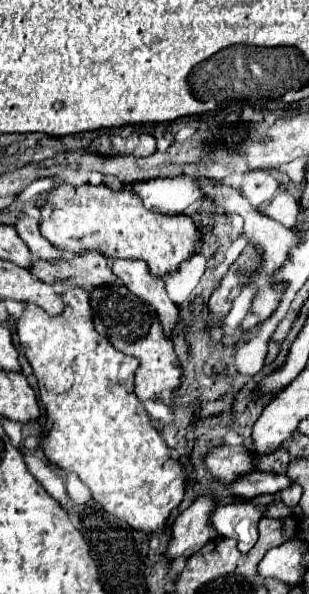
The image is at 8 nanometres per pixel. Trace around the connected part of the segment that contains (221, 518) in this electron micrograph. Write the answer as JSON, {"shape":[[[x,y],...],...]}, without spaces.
{"shape":[[[235,501],[229,505],[219,505],[211,523],[219,537],[229,537],[239,543],[239,551],[247,553],[259,539],[257,525],[265,517],[267,505],[253,505],[251,501]]]}

